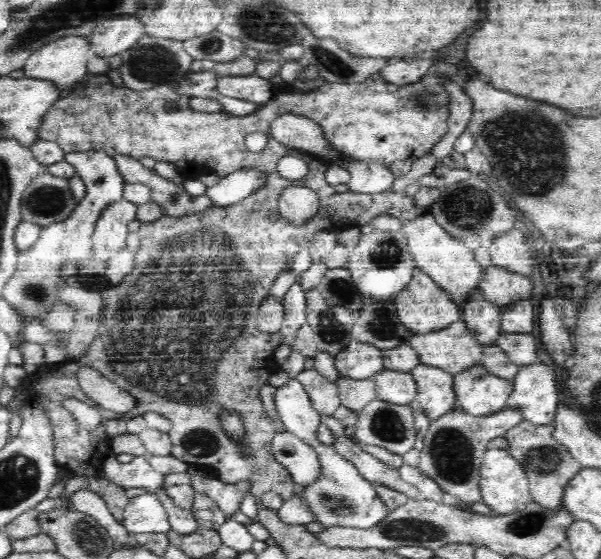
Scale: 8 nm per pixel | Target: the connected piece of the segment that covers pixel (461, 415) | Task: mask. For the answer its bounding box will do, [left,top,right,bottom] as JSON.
[417,408,522,502]

